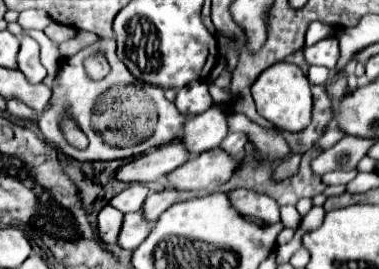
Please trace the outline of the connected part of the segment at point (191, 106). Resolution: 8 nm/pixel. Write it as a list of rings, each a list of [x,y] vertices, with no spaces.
[[[205,81],[189,83],[187,87],[181,87],[175,97],[175,107],[185,115],[197,115],[207,111],[213,105],[213,99],[207,91]]]

